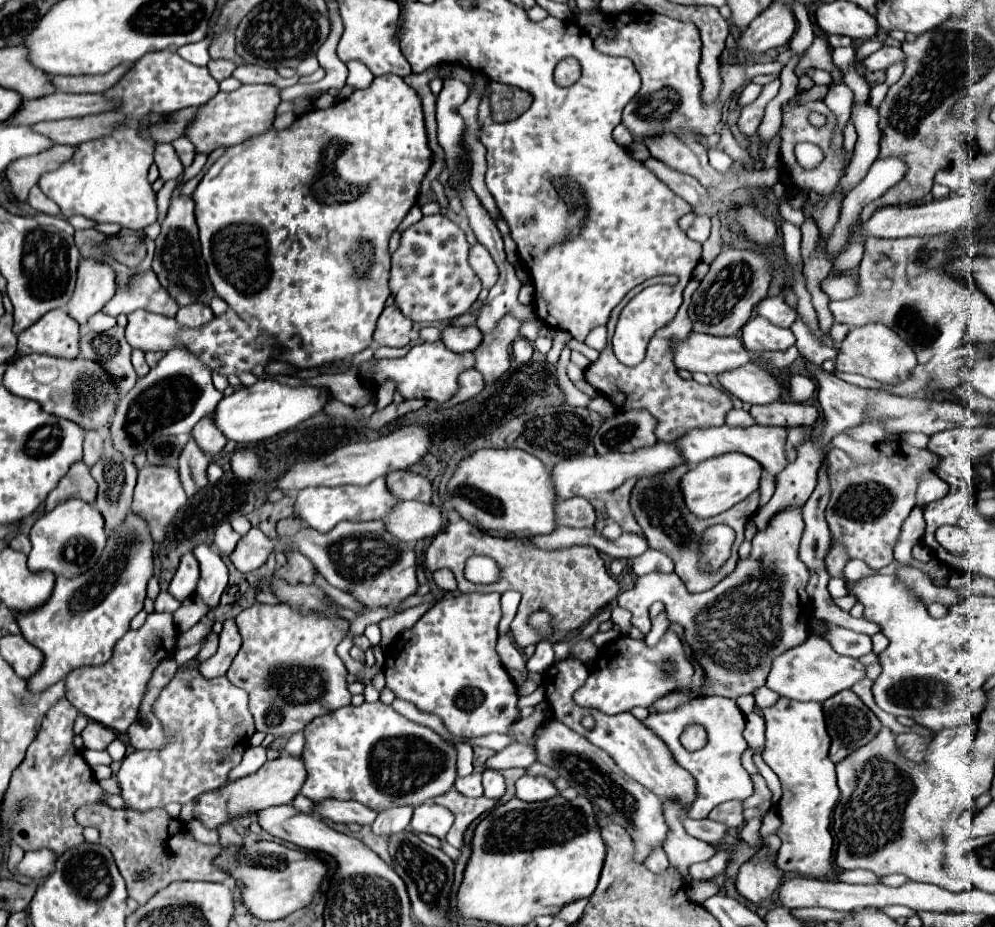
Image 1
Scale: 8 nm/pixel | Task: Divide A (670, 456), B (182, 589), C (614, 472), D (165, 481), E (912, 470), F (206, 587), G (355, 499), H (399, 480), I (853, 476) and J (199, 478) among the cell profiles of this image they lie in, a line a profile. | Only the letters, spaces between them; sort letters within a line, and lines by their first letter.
A C
B
D
E I
F
G
H
J

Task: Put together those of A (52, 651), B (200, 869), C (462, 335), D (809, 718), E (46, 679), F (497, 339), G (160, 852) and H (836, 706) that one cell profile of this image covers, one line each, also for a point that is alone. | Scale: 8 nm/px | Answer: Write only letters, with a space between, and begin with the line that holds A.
A E
B G
C
D
F
H

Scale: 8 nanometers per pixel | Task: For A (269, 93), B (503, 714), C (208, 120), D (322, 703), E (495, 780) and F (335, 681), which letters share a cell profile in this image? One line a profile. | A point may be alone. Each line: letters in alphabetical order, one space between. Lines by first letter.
A C
B
D F
E

